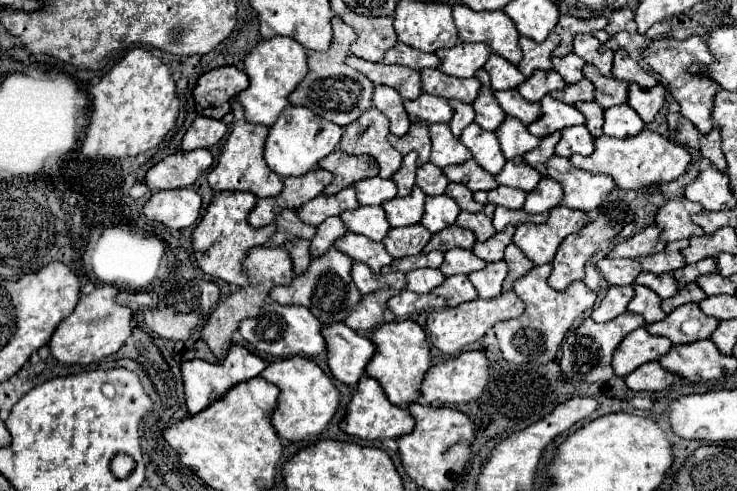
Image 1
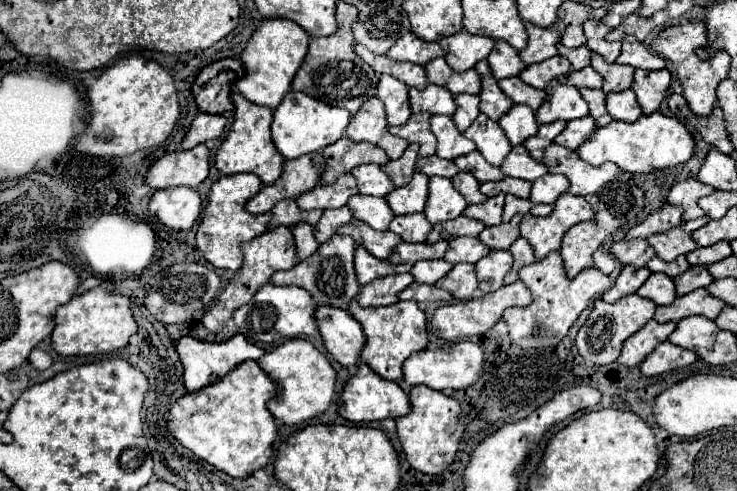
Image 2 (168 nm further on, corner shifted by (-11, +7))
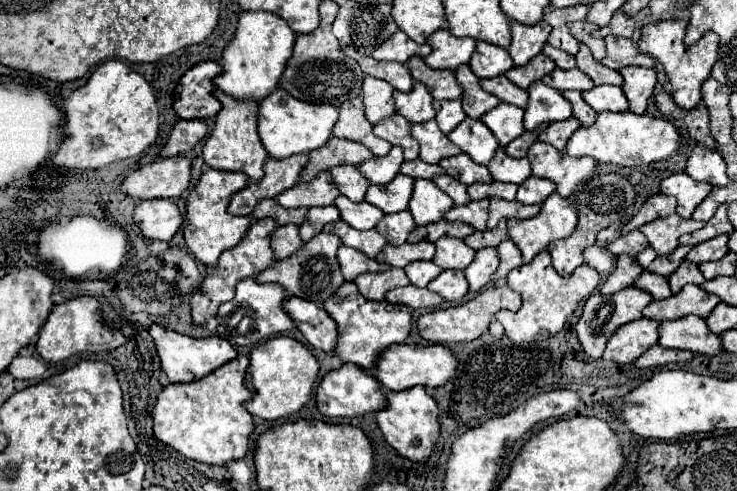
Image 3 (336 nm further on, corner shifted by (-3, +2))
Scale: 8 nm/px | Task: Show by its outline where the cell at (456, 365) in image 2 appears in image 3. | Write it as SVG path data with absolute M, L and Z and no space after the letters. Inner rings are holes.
M407 343L387 347L387 351L383 351L383 355L379 355L379 363L375 363L375 367L371 369L373 377L379 379L381 385L387 387L389 391L405 391L415 385L441 387L443 383L447 383L447 379L451 379L455 375L455 371L457 371L457 361L445 345L417 345L417 347L413 347Z

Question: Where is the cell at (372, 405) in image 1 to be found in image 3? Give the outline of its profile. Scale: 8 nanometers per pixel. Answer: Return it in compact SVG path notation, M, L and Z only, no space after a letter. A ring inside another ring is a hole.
M345 363L335 371L329 371L319 387L317 387L317 409L325 417L355 417L355 415L365 415L365 413L375 413L381 411L387 405L385 393L381 391L381 385L375 377L371 377L367 371L363 371L357 365Z

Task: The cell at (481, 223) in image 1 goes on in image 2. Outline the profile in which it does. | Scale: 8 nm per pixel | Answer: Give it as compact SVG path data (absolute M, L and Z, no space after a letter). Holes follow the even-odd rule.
M497 194L493 198L489 198L483 204L469 204L465 208L465 216L467 218L475 218L479 222L485 222L485 226L497 226L501 224L501 212L503 212L503 194Z

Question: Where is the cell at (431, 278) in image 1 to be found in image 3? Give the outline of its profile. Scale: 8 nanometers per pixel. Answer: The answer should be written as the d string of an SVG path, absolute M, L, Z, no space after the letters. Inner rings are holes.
M415 261L405 267L405 273L415 287L427 287L427 283L441 273L441 267L433 261Z

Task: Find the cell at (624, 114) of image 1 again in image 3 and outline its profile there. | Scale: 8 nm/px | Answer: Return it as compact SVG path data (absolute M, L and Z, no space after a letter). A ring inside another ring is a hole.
M597 85L583 93L583 99L597 111L627 111L629 103L621 87L617 85Z

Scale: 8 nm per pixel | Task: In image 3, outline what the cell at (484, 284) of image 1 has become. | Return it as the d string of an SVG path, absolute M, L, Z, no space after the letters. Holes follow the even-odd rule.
M479 249L475 253L475 259L465 269L465 277L469 281L469 289L473 293L481 291L489 283L489 279L495 273L497 265L499 265L499 257L497 257L495 249Z

